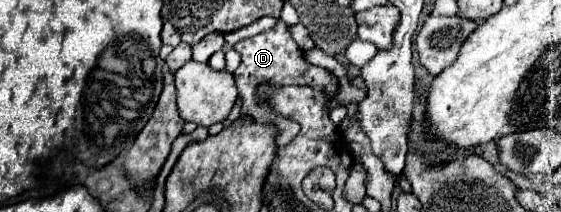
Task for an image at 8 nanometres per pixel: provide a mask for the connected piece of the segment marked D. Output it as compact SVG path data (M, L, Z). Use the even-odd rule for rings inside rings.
M278 20L274 28L270 30L264 30L252 38L246 38L238 44L234 44L234 50L240 52L242 56L242 64L236 68L234 72L234 78L236 78L236 84L238 84L238 90L240 90L240 98L242 98L242 112L240 116L244 118L252 118L254 122L264 122L264 124L274 124L278 128L278 134L276 134L276 146L284 146L288 144L300 130L300 124L298 122L292 122L288 118L282 118L278 114L272 112L270 106L258 106L256 104L256 86L260 82L270 82L274 86L282 86L282 84L298 84L298 86L310 86L314 90L320 90L324 92L330 100L336 98L338 94L338 78L334 74L330 74L328 70L324 68L318 68L318 66L312 66L304 60L304 52L300 50L300 46L292 40L290 36L290 30L288 26Z

